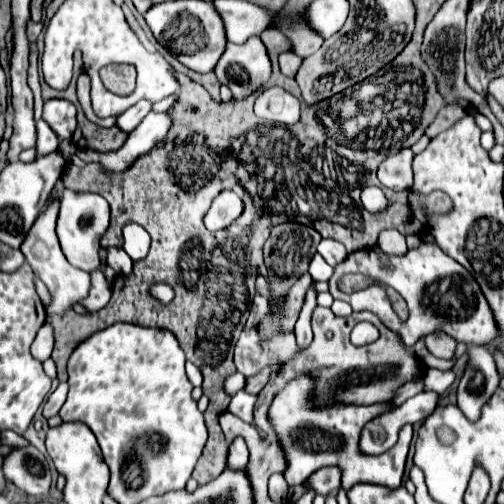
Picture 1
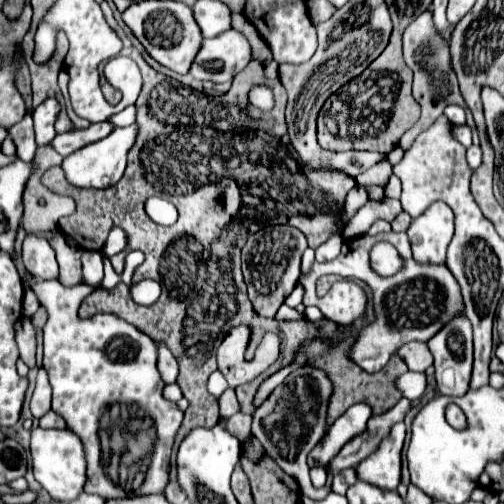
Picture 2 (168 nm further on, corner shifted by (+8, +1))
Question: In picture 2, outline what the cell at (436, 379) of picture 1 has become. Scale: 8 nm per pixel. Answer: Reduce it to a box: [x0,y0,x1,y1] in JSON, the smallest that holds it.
[396,372,426,400]

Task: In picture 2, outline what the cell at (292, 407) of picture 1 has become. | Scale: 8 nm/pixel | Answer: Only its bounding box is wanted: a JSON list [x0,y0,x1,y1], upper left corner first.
[356,423,405,490]

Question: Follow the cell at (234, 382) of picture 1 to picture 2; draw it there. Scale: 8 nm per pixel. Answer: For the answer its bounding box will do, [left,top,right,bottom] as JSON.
[208,370,228,396]

